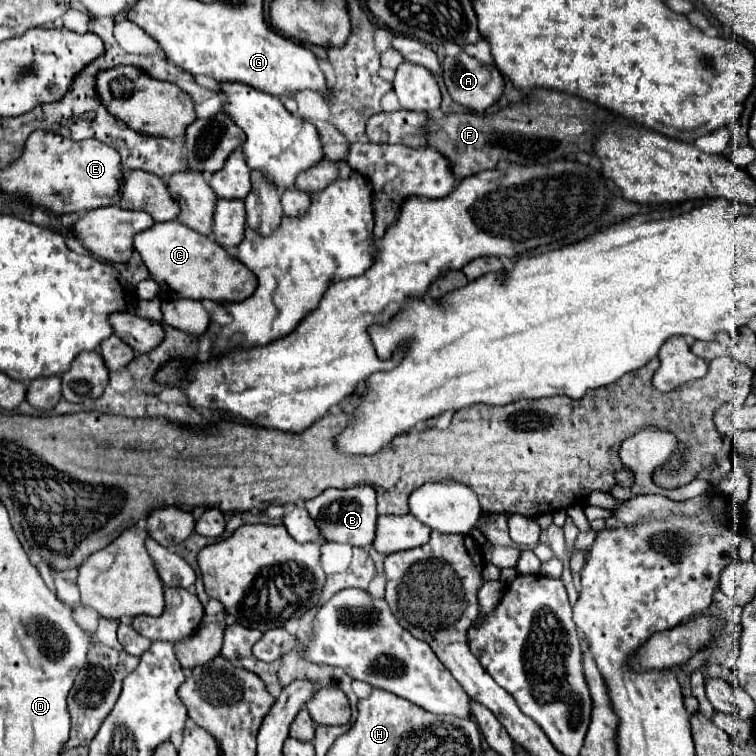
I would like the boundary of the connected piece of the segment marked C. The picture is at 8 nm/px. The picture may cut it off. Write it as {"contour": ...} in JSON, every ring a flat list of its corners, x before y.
{"contour":[[166,221,166,223,154,223,150,229,138,233,134,237,134,249,140,253,142,263,150,271,150,277,162,287,162,283,168,287,168,291,176,297,188,297,188,299,212,299,212,301,242,301,248,299,256,289,256,275,248,271,236,257,228,255,216,241,212,241,206,235,200,235,192,229,188,229,180,221]]}

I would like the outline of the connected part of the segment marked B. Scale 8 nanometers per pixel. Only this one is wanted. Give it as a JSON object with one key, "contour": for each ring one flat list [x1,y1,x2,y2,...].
{"contour":[[370,485,350,489,326,489,322,495,306,501,306,511,314,519,326,541,348,543,354,547,366,547,374,541,376,531,376,491]]}

